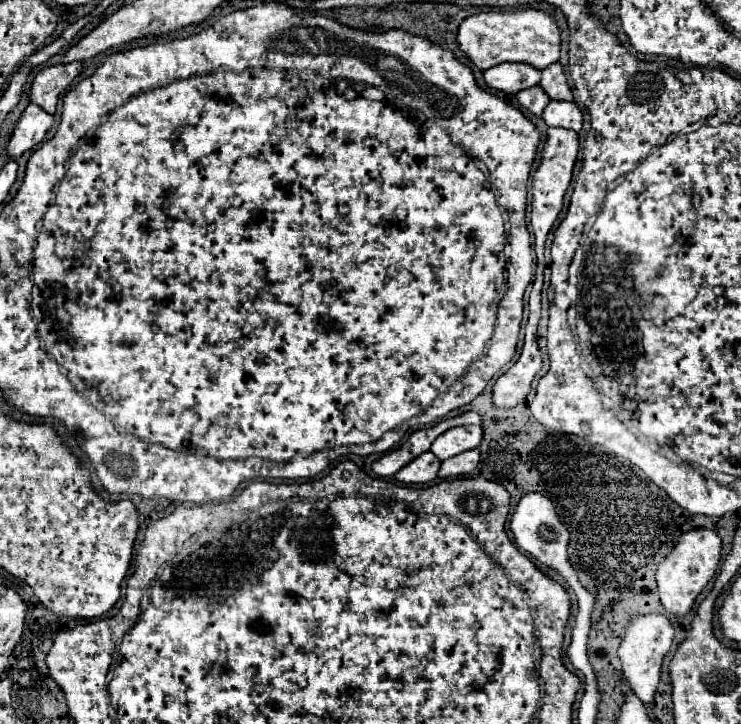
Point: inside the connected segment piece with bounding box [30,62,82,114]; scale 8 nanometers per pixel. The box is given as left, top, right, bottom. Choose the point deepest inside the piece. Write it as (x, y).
(50, 82)

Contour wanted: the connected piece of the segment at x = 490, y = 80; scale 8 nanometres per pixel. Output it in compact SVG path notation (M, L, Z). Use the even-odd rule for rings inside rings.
M504 62L500 66L492 66L484 72L484 80L490 88L502 90L506 94L516 94L524 88L532 88L540 82L542 70L532 70L532 66L524 66L522 62Z

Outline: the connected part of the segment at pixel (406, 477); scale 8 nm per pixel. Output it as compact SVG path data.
M424 452L422 456L418 456L410 464L406 464L402 470L398 470L396 480L400 480L402 484L408 484L408 486L410 484L428 484L428 482L436 480L440 464L442 462L432 452Z

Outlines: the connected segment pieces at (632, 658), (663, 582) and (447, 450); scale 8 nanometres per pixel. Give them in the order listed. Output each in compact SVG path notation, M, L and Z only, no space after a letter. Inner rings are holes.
M646 614L646 616L638 616L630 622L626 636L618 648L624 678L628 680L628 684L632 686L632 692L640 698L640 702L646 702L646 706L654 700L654 694L656 694L656 688L660 682L660 674L662 674L662 662L664 662L664 656L670 652L672 638L674 638L674 628L672 628L668 616Z
M696 528L696 530L690 530L680 536L672 554L662 560L662 564L658 566L658 572L656 572L658 592L660 592L660 600L662 600L666 614L676 616L676 618L684 618L690 614L698 594L714 578L716 568L720 564L720 556L722 556L722 540L712 530Z
M460 426L460 428L450 428L444 434L440 434L434 444L432 444L432 452L440 458L452 458L460 452L478 448L482 442L482 428L480 426Z

